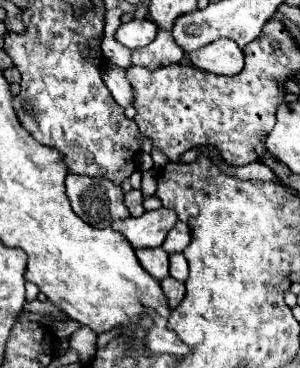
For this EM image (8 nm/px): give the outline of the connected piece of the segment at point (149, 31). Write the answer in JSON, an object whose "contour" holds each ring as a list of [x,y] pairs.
{"contour":[[[133,18],[127,24],[121,24],[115,34],[115,38],[131,50],[151,44],[155,36],[157,36],[157,26],[149,20],[139,20],[139,18]]]}

